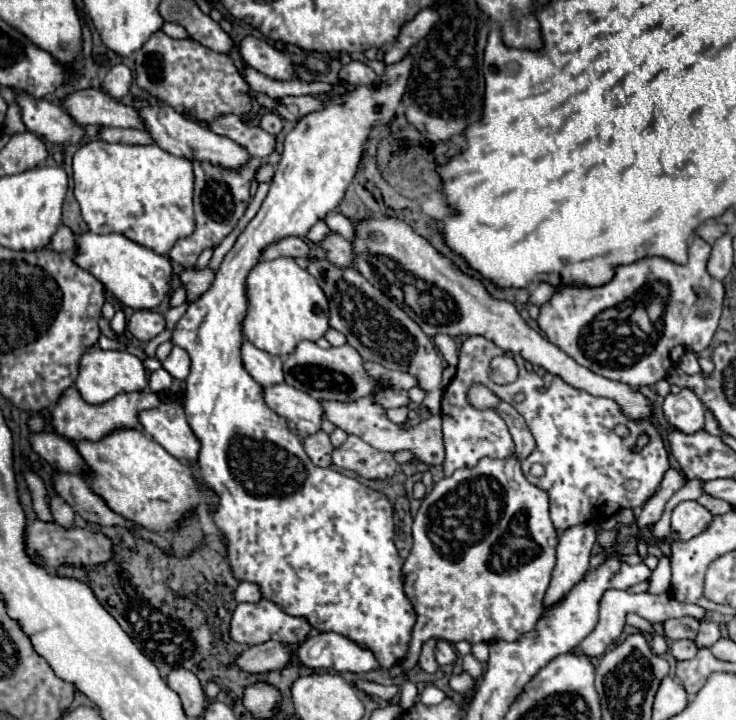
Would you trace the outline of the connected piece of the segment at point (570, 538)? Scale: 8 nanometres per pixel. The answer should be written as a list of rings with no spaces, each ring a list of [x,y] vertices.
[[[578,524],[562,532],[556,548],[556,566],[552,570],[552,582],[548,594],[544,594],[544,610],[556,606],[580,578],[588,572],[588,560],[596,540],[596,528],[592,524]]]

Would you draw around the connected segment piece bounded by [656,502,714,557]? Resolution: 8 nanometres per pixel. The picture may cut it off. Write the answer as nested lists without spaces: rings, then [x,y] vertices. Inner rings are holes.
[[[680,502],[674,510],[672,510],[672,528],[670,528],[670,542],[662,541],[656,546],[662,550],[664,555],[671,557],[670,547],[675,540],[690,540],[698,534],[702,534],[710,522],[712,522],[714,514],[710,510],[706,510],[704,506],[700,506],[698,502]]]

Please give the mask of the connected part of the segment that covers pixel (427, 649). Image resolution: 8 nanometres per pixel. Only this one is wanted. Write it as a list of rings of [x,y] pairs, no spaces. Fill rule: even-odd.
[[[430,638],[428,642],[424,642],[422,652],[420,652],[420,662],[418,662],[422,666],[422,670],[426,670],[430,674],[438,670],[438,662],[434,658],[434,646],[436,646],[436,640],[434,638]]]

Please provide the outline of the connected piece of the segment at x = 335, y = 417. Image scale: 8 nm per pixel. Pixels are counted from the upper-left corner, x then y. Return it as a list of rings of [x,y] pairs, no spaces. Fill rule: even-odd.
[[[374,394],[360,398],[356,402],[350,402],[350,404],[322,402],[322,406],[324,406],[324,418],[326,420],[330,420],[332,424],[336,424],[340,430],[344,430],[348,434],[360,436],[364,442],[368,442],[376,450],[382,450],[382,452],[408,450],[408,452],[414,454],[416,460],[420,460],[428,466],[436,466],[436,464],[444,462],[444,442],[442,442],[442,422],[440,422],[440,418],[422,420],[416,426],[402,428],[402,426],[398,426],[398,424],[394,424],[386,418],[386,410],[380,404],[374,402]]]

